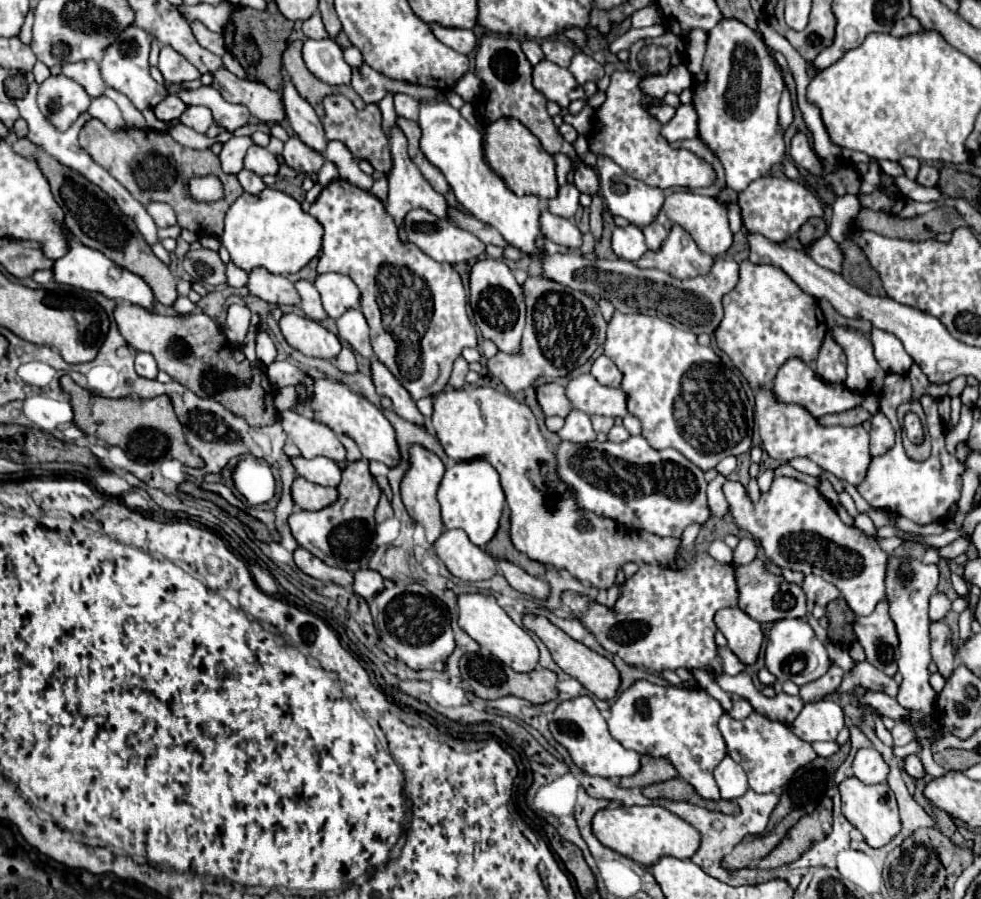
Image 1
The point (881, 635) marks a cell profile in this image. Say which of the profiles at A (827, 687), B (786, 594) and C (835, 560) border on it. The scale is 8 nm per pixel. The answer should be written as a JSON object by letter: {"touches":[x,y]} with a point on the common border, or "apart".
{"A":"apart","B":"apart","C":{"touches":[871,612]}}

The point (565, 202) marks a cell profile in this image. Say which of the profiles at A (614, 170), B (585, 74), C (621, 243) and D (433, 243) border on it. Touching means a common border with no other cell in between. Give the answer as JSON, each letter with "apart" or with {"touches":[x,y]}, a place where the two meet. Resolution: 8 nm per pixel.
{"A":"apart","B":"apart","C":"apart","D":"apart"}

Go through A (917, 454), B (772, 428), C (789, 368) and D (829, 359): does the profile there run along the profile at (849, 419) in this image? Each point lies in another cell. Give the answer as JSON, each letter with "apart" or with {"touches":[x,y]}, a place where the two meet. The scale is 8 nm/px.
{"A":"apart","B":{"touches":[837,424]},"C":{"touches":[838,412]},"D":"apart"}

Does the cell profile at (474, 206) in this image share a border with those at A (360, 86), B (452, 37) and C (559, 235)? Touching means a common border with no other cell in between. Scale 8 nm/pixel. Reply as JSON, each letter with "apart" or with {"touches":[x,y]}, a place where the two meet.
{"A":{"touches":[430,99]},"B":"apart","C":{"touches":[539,220]}}

